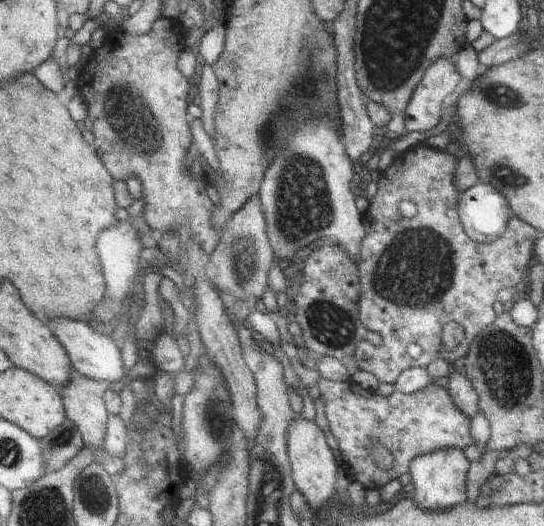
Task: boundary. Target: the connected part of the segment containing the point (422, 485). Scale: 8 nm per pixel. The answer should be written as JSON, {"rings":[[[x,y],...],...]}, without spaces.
{"rings":[[[460,448],[434,450],[433,453],[422,454],[414,458],[409,472],[414,485],[414,501],[427,510],[448,510],[466,503],[466,471],[469,471],[468,459]]]}

